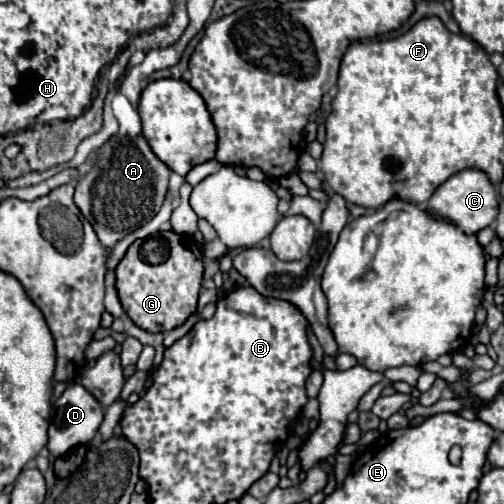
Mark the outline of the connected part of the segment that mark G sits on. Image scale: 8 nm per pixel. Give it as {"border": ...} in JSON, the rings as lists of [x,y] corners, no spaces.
{"border":[[[162,232],[156,238],[146,238],[146,240],[134,240],[128,248],[128,252],[124,254],[124,258],[120,260],[120,264],[116,266],[116,290],[118,290],[118,298],[122,302],[124,312],[128,314],[128,318],[148,330],[148,332],[170,332],[178,326],[182,326],[194,312],[196,312],[196,304],[198,304],[198,292],[200,292],[200,284],[202,284],[202,274],[204,274],[204,266],[202,266],[202,252],[200,252],[200,244],[196,240],[192,240],[190,236],[180,236],[176,232]]]}

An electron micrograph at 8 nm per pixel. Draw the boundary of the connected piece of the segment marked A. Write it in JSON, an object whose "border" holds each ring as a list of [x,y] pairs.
{"border":[[[144,136],[136,138],[110,138],[104,146],[104,158],[76,184],[74,202],[92,224],[100,244],[114,248],[124,236],[148,224],[160,210],[166,190],[170,168],[156,158]]]}

